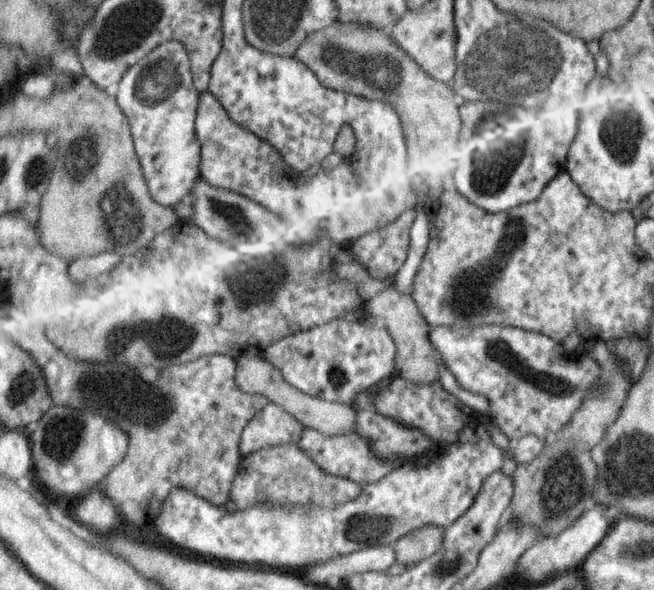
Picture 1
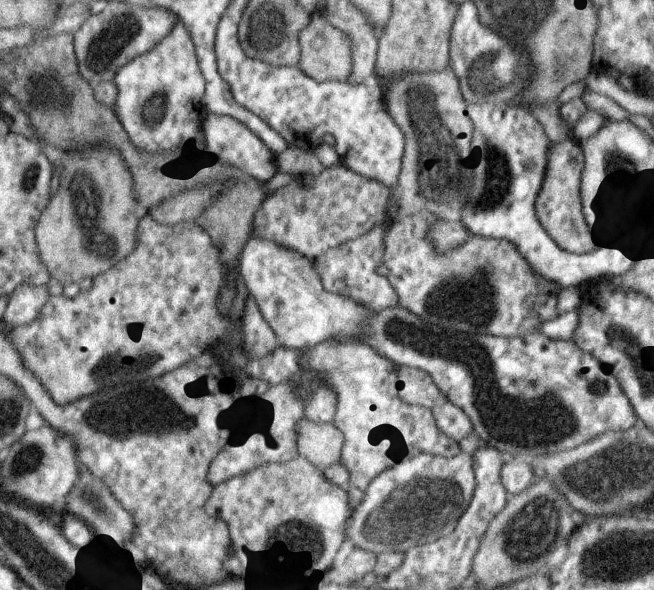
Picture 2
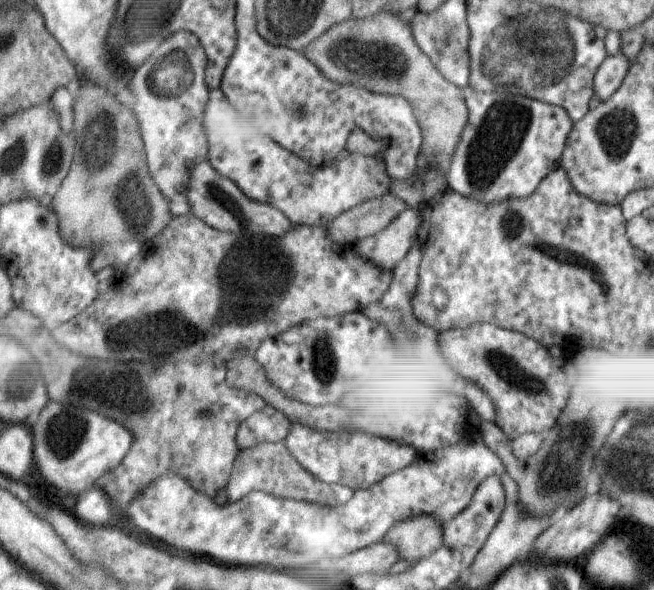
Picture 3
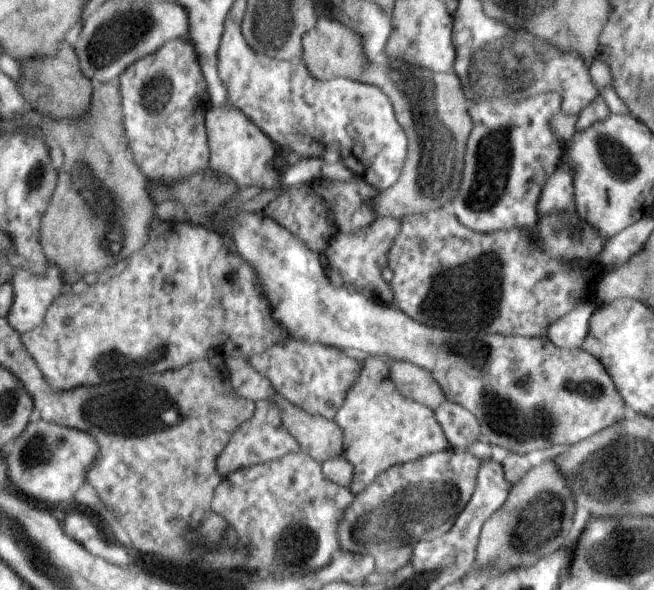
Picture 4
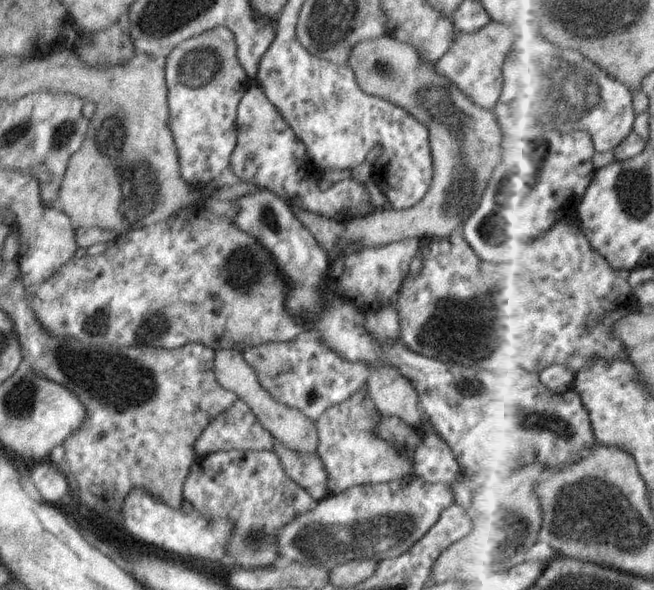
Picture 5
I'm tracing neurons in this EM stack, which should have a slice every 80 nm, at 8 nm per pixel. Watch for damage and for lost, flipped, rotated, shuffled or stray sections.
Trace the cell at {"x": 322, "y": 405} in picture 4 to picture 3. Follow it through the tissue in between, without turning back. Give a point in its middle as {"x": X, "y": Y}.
{"x": 318, "y": 363}

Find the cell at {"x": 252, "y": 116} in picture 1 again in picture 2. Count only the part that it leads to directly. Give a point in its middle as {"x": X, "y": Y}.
{"x": 299, "y": 109}

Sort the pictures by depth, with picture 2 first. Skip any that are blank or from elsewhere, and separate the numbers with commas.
2, 4, 5, 1, 3

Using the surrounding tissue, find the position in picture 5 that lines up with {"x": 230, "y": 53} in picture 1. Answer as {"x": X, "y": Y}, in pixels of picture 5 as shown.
{"x": 284, "y": 47}

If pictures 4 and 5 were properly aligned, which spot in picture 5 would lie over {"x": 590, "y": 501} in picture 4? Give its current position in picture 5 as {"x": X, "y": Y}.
{"x": 548, "y": 536}

